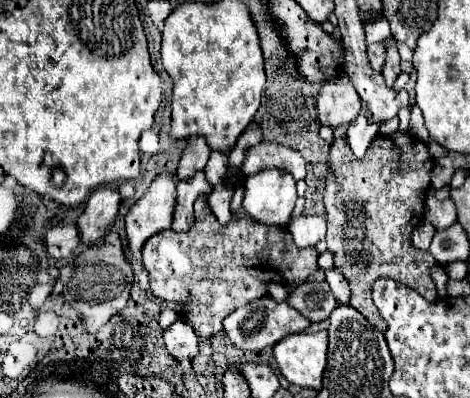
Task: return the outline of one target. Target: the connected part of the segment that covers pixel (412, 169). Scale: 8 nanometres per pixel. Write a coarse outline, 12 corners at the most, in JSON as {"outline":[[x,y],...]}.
{"outline":[[377,136],[327,162],[327,250],[351,306],[377,330],[377,278],[435,300],[436,260],[415,250],[433,158]]}

